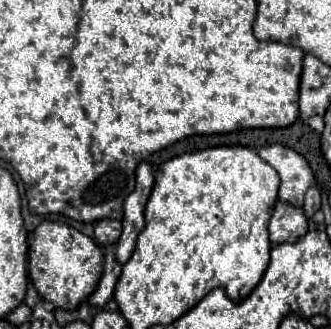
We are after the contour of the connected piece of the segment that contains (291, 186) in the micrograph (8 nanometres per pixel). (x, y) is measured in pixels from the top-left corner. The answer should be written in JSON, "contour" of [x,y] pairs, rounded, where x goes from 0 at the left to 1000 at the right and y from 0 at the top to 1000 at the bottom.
{"contour":[[[807,441],[782,453],[782,471],[843,526],[849,568],[843,605],[879,623],[915,623],[921,581],[952,556],[952,532],[915,471],[879,447]]]}

